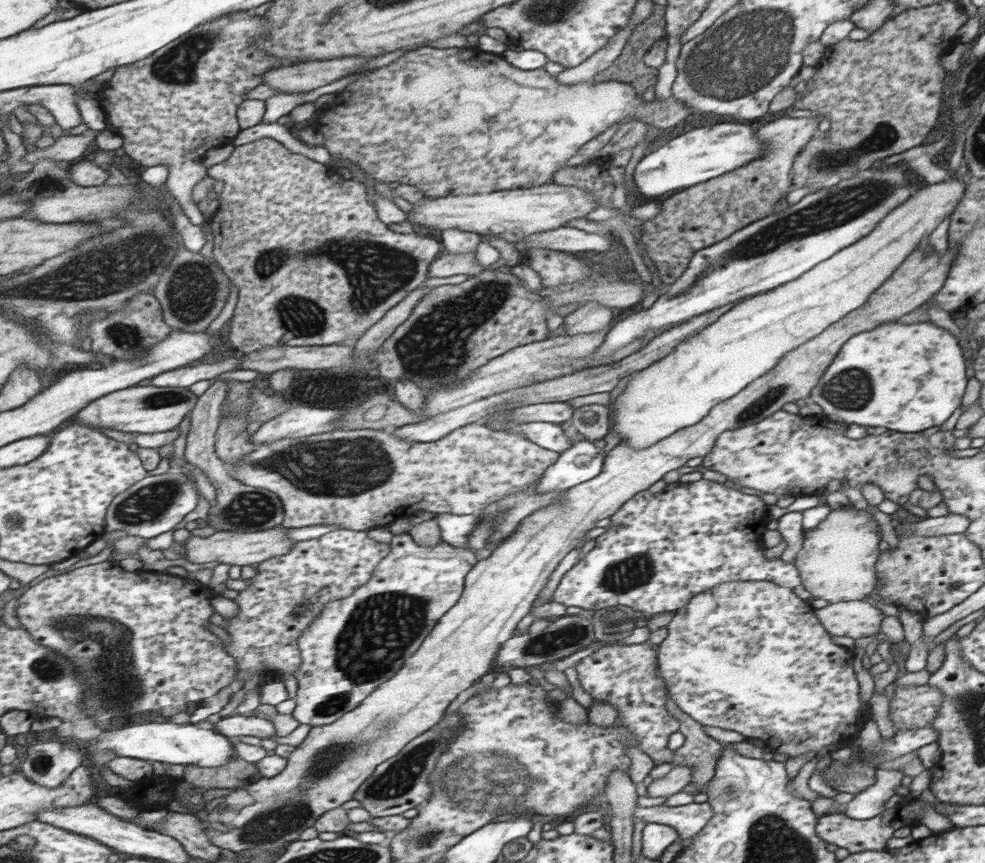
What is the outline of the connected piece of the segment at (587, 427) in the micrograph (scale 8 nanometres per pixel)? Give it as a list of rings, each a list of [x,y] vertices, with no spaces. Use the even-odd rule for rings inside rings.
[[[600,404],[582,406],[574,410],[570,423],[587,441],[602,440],[609,434],[609,407]]]

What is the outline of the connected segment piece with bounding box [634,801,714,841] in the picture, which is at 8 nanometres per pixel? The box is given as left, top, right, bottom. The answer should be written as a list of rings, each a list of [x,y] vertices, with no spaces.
[[[708,801],[704,803],[692,802],[682,806],[668,807],[658,805],[640,807],[634,813],[634,818],[643,818],[647,823],[665,824],[678,832],[679,837],[689,841],[710,822],[714,816],[714,809]]]

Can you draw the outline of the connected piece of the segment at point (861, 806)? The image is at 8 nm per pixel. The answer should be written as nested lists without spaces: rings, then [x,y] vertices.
[[[877,769],[876,782],[866,790],[855,795],[846,804],[844,813],[856,820],[869,819],[882,814],[886,809],[886,800],[892,798],[900,790],[905,774],[899,770]]]

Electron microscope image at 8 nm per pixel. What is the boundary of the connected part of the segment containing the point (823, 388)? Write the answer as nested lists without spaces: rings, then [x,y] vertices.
[[[888,322],[880,330],[853,336],[841,352],[844,354],[839,353],[831,361],[809,398],[831,421],[845,426],[882,426],[900,433],[922,433],[944,424],[962,402],[966,364],[958,340],[944,328],[926,322]]]

